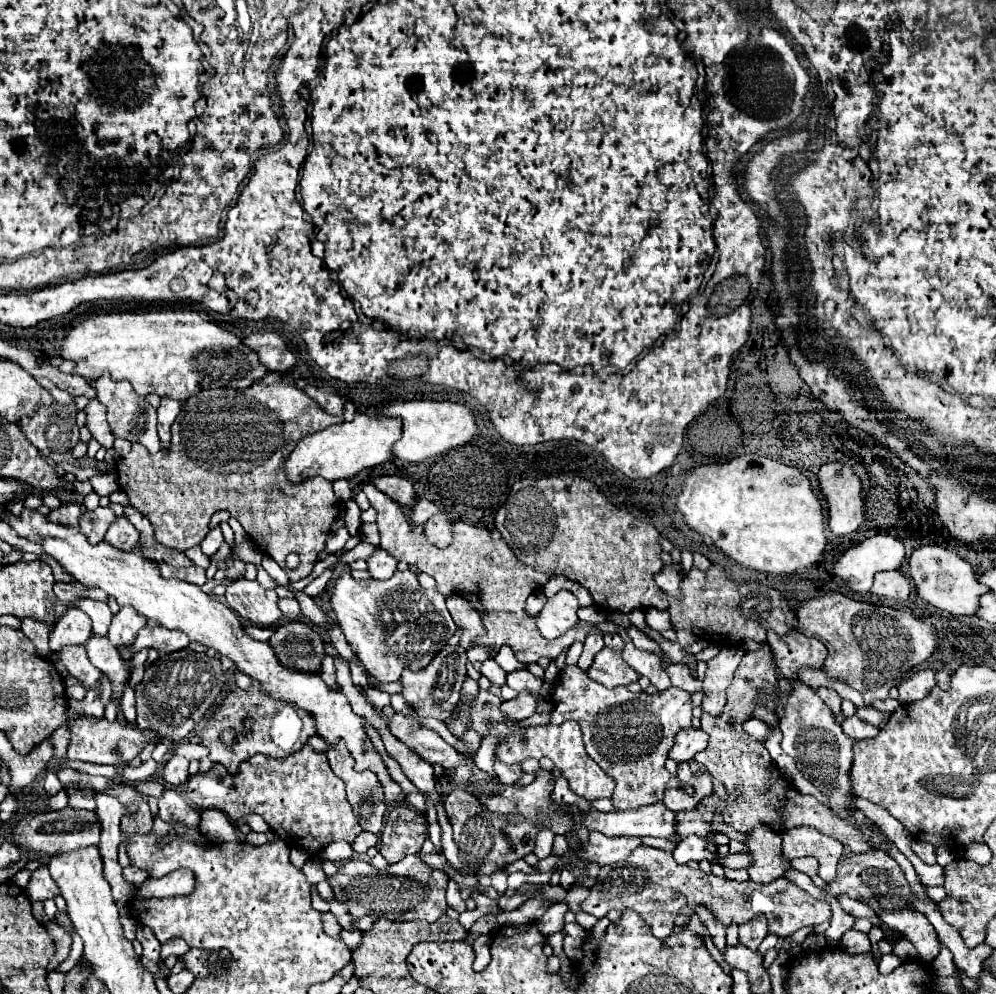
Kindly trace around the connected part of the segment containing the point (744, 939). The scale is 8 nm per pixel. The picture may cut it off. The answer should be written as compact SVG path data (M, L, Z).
M765 916L753 918L751 922L739 926L739 942L741 942L743 946L747 946L749 950L757 950L759 944L763 942L763 938L767 936L767 932L769 932L769 930L767 930L767 920L765 920Z

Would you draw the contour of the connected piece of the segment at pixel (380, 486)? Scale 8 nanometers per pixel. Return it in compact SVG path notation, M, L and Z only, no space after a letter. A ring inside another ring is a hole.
M377 476L377 478L373 478L371 484L401 506L409 506L415 498L411 482L401 476Z

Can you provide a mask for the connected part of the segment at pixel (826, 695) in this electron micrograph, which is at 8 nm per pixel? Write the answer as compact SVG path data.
M819 688L817 690L817 694L819 694L819 698L831 708L831 712L833 714L839 714L841 712L841 698L839 698L839 694L835 692L835 690L829 690L829 688Z

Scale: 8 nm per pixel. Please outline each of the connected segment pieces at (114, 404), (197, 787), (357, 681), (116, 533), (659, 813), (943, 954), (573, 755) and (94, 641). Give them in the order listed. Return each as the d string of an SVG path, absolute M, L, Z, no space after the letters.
M103 374L103 378L99 378L99 382L93 382L93 388L97 390L97 400L107 408L107 420L117 438L127 438L129 442L141 442L151 452L159 450L155 408L151 404L147 404L143 396L135 394L131 382L115 382L115 380L107 378L107 374Z
M309 744L281 760L255 754L247 762L241 762L235 774L215 764L209 772L189 778L187 794L197 808L221 808L231 820L249 814L263 816L277 838L305 850L311 858L317 858L333 842L345 840L353 844L361 832L347 802L345 784L331 772L327 754L313 750Z
M356 659L357 663L353 662L349 664L352 682L357 688L367 688L369 682L367 682L365 667Z
M117 518L109 526L105 540L111 546L117 546L119 550L129 550L139 540L139 532L135 530L135 526L131 526L131 522L127 522L127 518Z
M663 802L641 806L637 810L615 810L615 812L591 812L583 818L589 830L599 830L605 836L657 836L677 840L675 814Z
M939 944L939 948L941 948L941 952L933 960L933 968L935 968L937 976L951 976L957 970L953 964L953 954L949 948L945 948L945 944Z
M479 690L475 698L461 694L459 700L459 714L457 708L451 710L449 720L445 722L453 736L461 738L469 728L473 728L481 738L495 736L499 742L495 746L495 758L503 764L523 764L527 758L539 760L541 756L551 758L555 768L561 772L561 776L569 782L571 790L589 802L599 798L611 798L615 790L615 780L611 780L599 764L587 756L583 740L581 740L581 728L577 722L563 722L559 726L555 724L539 724L539 726L523 726L519 720L511 720L501 712L501 698L491 694L489 690Z
M93 634L85 642L85 650L87 650L87 656L93 662L93 666L97 666L103 674L107 674L111 678L111 682L113 682L111 698L119 698L121 690L123 690L123 682L129 678L127 662L121 660L121 654L117 652L115 646L111 646L107 636Z

